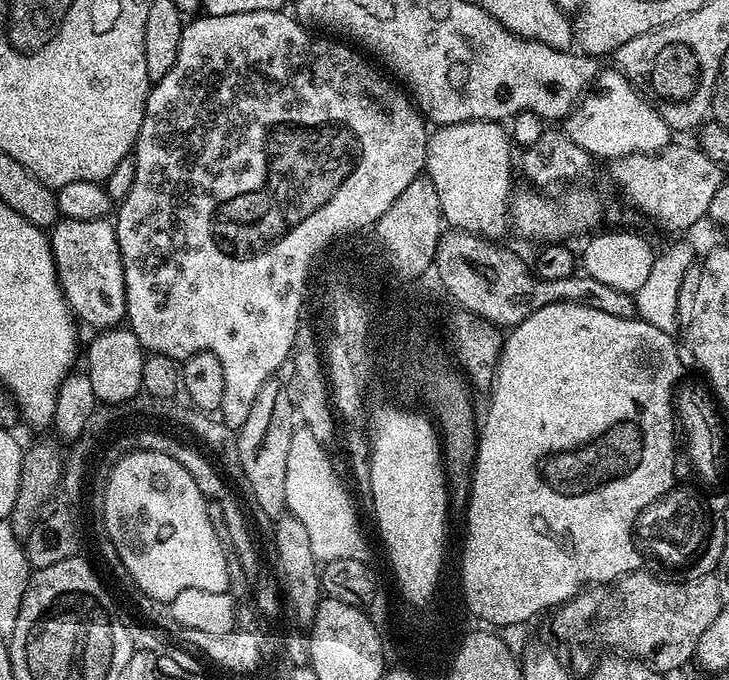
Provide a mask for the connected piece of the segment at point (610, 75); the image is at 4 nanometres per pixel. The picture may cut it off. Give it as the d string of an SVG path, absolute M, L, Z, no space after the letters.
M619 70L611 71L601 71L597 75L594 87L580 101L576 111L567 117L568 136L578 142L578 146L582 146L589 156L605 156L608 162L639 152L655 154L667 148L674 132L660 117L660 109L649 103L640 89L635 88Z

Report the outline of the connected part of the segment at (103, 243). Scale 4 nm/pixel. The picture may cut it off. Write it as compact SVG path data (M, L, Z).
M61 219L51 229L52 253L56 259L56 272L60 275L60 289L68 299L68 306L92 330L117 327L127 317L126 278L122 254L116 237L116 225L111 219Z

